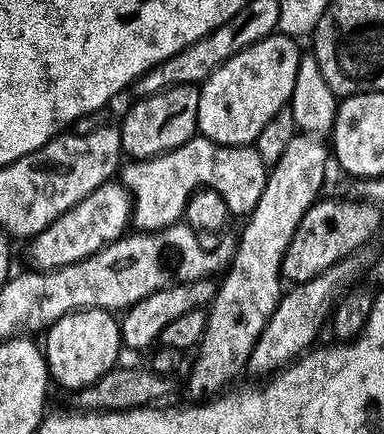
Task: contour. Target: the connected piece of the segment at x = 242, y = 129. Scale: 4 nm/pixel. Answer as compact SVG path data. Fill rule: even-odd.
M276 32L216 68L199 86L198 133L219 146L252 145L275 113L291 101L301 57L299 46L288 34Z

